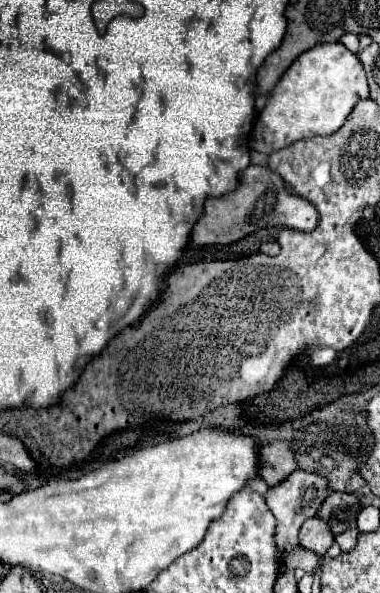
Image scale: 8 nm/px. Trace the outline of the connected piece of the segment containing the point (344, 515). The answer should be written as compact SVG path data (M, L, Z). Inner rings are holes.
M331 492L321 504L321 508L317 510L317 516L329 522L329 528L333 534L341 534L343 530L355 524L359 510L361 510L359 500L353 494Z

